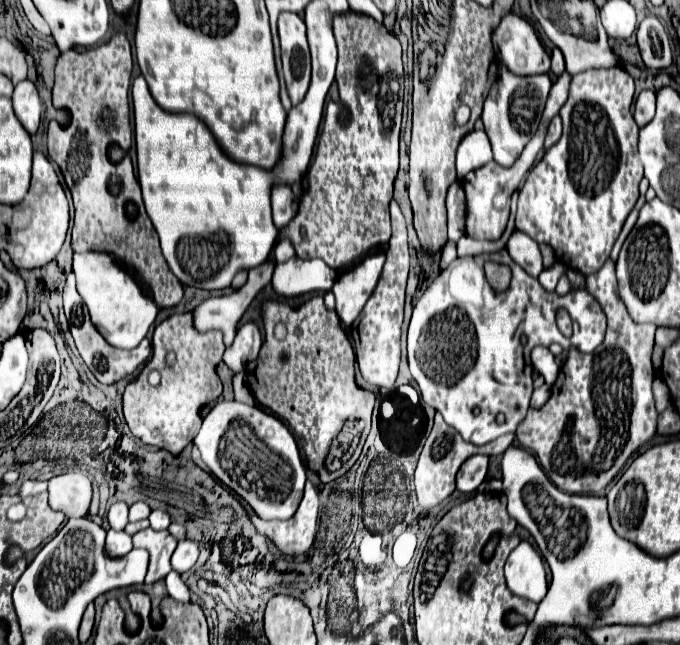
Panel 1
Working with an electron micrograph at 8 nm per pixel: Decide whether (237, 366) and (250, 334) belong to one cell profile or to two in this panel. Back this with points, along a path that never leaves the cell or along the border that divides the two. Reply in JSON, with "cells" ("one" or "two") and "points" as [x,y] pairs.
{"cells":"one","points":[[237,364]]}

